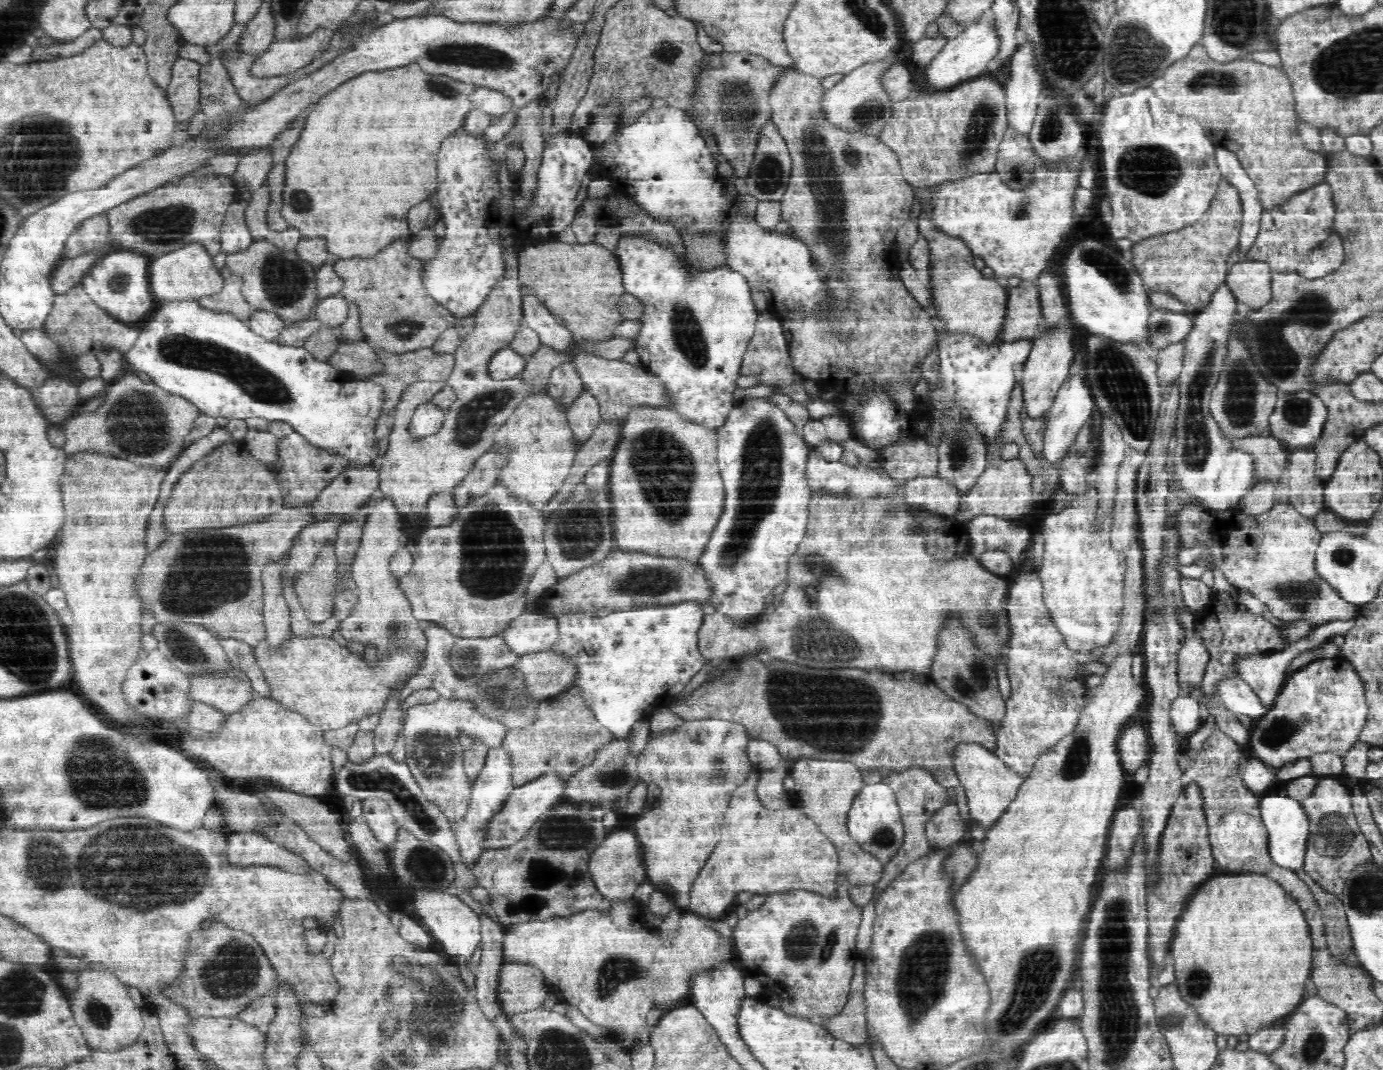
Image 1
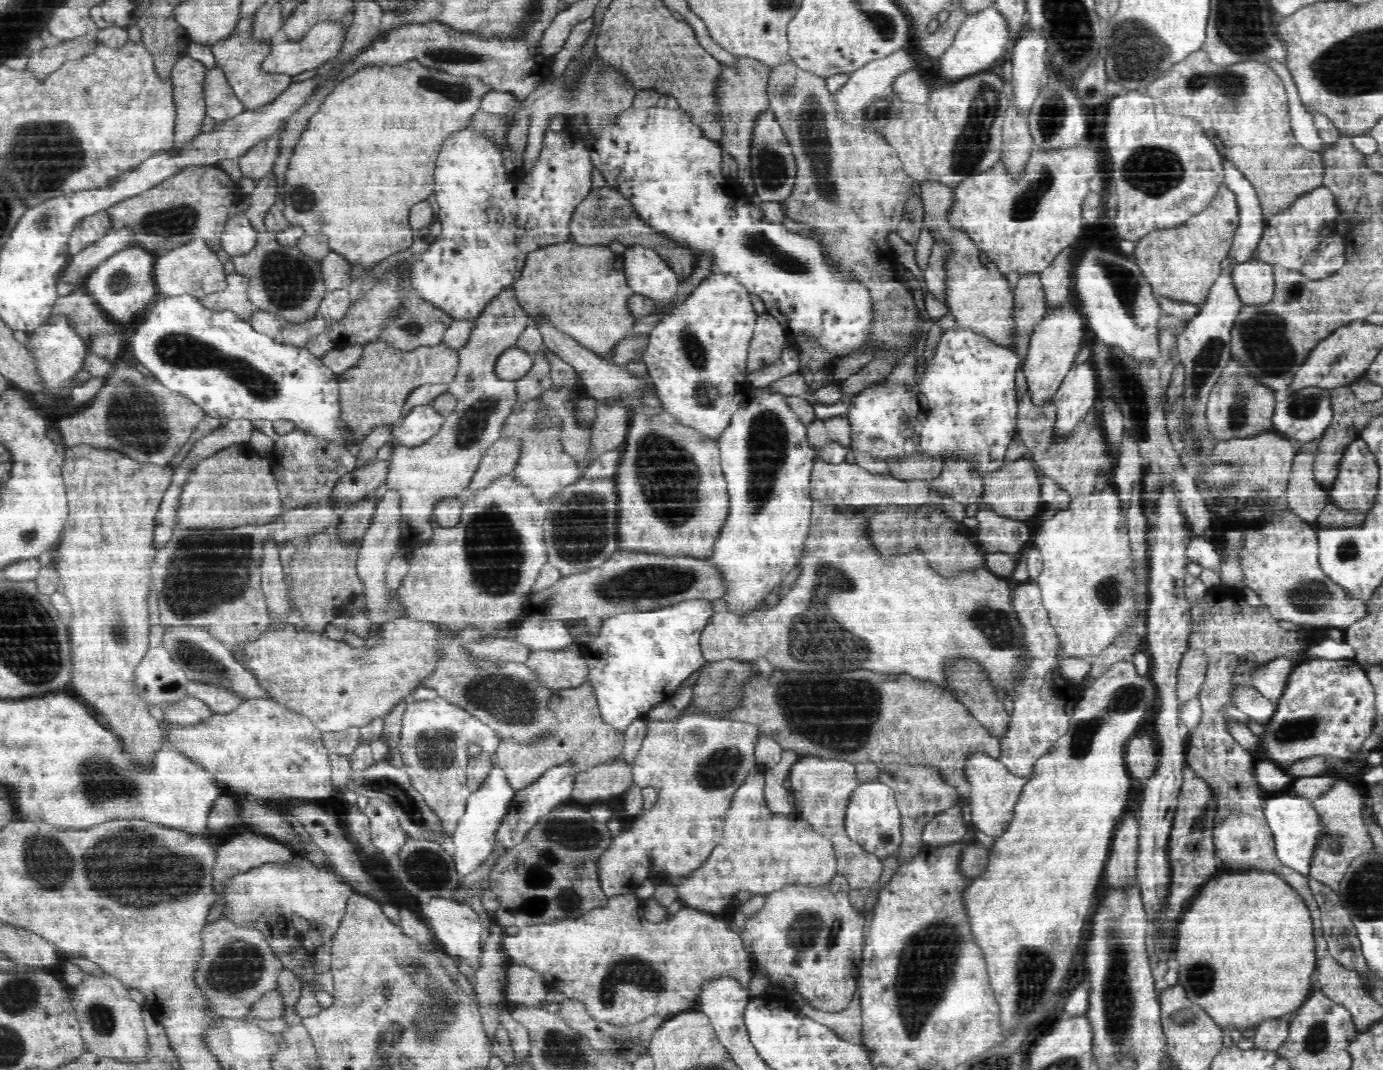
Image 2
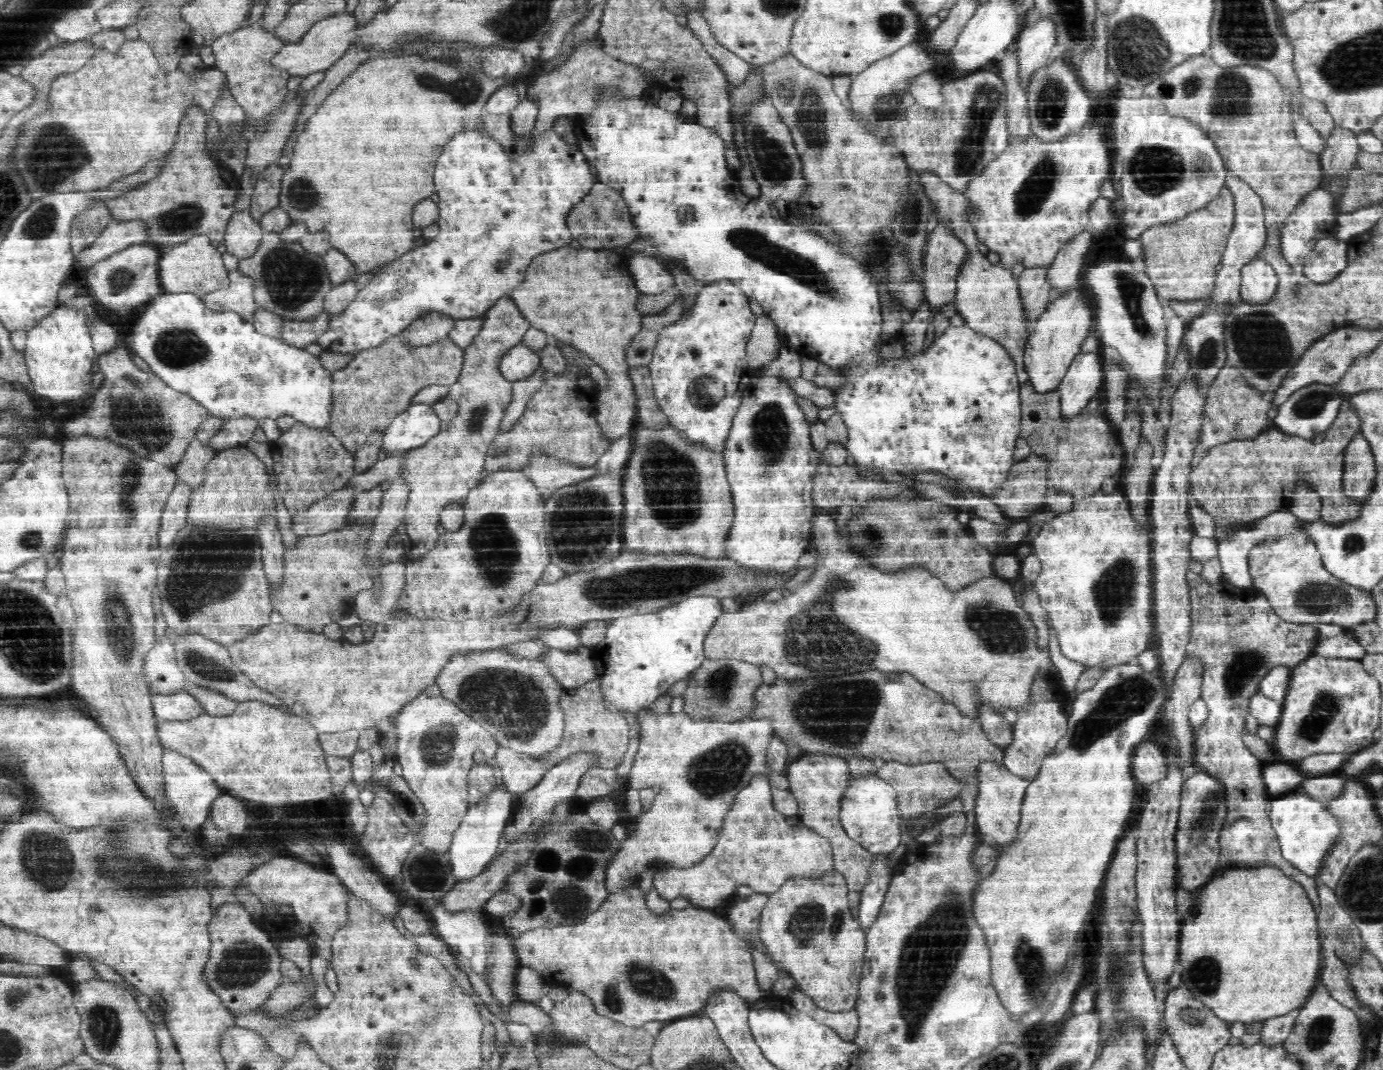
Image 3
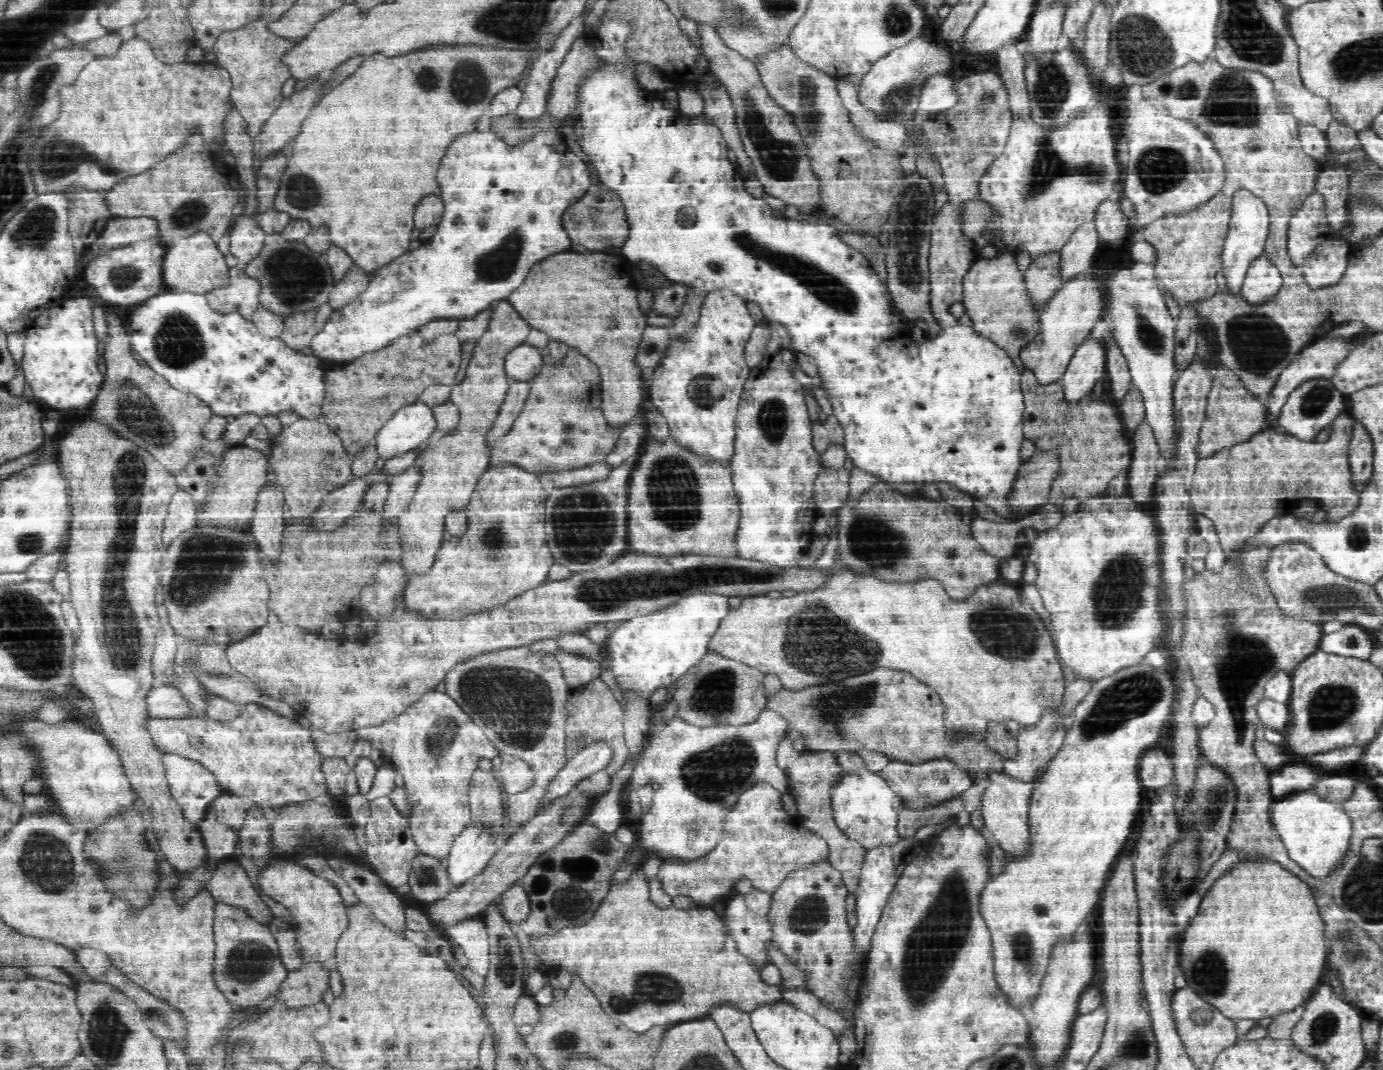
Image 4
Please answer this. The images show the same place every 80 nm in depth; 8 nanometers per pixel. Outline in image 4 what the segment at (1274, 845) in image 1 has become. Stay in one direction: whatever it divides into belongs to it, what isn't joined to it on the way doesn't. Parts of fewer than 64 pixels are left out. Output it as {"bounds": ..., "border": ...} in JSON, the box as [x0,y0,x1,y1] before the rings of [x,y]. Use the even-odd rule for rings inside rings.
{"bounds":[1271,789,1353,879],"border":[[[1315,789],[1277,800],[1271,812],[1271,826],[1288,849],[1290,858],[1316,879],[1336,874],[1345,860],[1350,858],[1353,817],[1342,801],[1326,800]]]}

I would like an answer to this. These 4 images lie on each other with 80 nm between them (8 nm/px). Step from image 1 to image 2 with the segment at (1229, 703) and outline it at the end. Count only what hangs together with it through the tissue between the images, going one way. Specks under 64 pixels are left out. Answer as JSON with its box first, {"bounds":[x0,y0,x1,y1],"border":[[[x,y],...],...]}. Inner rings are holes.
{"bounds":[1236,689,1278,724],"border":[[[1258,689],[1236,690],[1236,707],[1247,714],[1250,719],[1267,724],[1278,710],[1277,701],[1262,696]]]}

